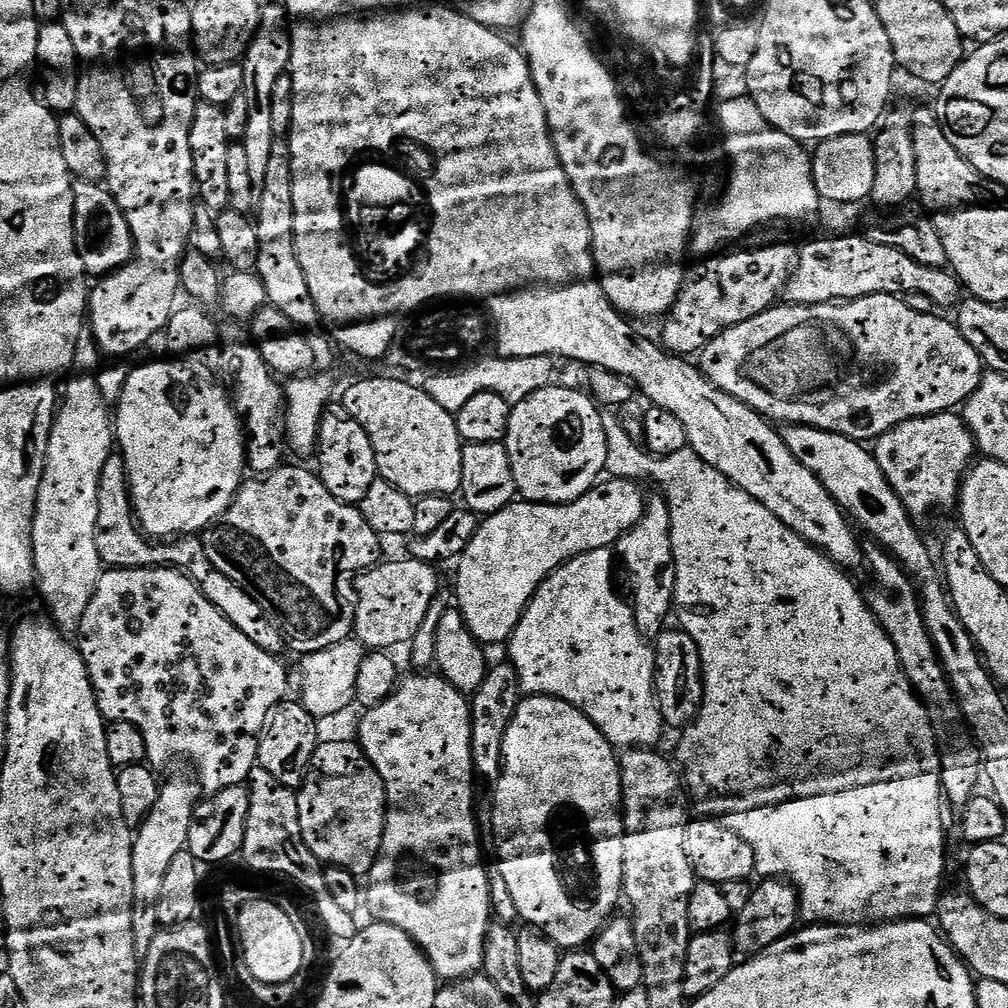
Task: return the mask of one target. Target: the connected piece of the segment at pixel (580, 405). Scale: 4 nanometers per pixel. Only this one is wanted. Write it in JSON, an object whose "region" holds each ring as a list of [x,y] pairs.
{"region":[[[549,386],[512,405],[510,422],[503,438],[508,451],[513,482],[521,501],[530,504],[569,504],[596,487],[606,466],[605,417],[587,391]]]}

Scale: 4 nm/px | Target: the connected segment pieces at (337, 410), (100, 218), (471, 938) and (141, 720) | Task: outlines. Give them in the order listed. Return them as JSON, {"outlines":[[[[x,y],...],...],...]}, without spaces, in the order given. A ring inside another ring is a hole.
{"outlines":[[[[329,406],[325,408],[320,417],[320,435],[318,437],[318,457],[320,480],[338,498],[347,504],[359,505],[362,498],[366,498],[366,490],[378,478],[374,446],[370,446],[370,438],[362,426],[342,406]]],[[[76,180],[72,186],[74,198],[74,238],[89,277],[103,278],[119,270],[134,255],[132,231],[118,202],[103,183],[95,180]]],[[[412,674],[399,681],[392,693],[385,700],[363,713],[360,720],[360,737],[358,743],[364,752],[369,764],[378,774],[381,784],[384,785],[384,799],[387,811],[384,813],[384,837],[380,843],[380,853],[372,863],[371,872],[366,876],[366,908],[372,915],[373,921],[390,926],[398,926],[424,951],[424,956],[435,970],[441,981],[451,982],[463,980],[465,976],[477,975],[483,969],[484,944],[487,942],[488,929],[494,923],[493,905],[491,902],[488,868],[484,864],[484,856],[480,853],[481,829],[478,827],[478,813],[476,814],[476,792],[472,789],[474,767],[471,754],[471,706],[467,695],[455,688],[450,681],[440,674]]],[[[114,568],[105,571],[96,584],[94,594],[86,606],[78,625],[80,640],[78,647],[86,662],[86,670],[90,674],[92,689],[98,702],[98,710],[108,722],[130,722],[142,734],[146,742],[146,760],[153,769],[161,770],[171,760],[189,760],[196,767],[194,773],[199,787],[205,793],[213,794],[230,787],[238,787],[247,781],[253,768],[257,767],[256,755],[260,731],[266,722],[266,714],[274,710],[289,695],[288,672],[280,661],[279,655],[262,650],[231,624],[218,609],[215,608],[202,594],[202,590],[181,569],[178,568]]]]}

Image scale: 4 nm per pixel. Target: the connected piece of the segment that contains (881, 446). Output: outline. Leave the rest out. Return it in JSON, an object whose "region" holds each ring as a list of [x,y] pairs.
{"region":[[[955,411],[916,416],[897,428],[891,428],[874,441],[877,466],[913,518],[957,507],[960,486],[973,463],[972,455],[977,455],[977,452],[972,431],[965,426],[963,415]]]}

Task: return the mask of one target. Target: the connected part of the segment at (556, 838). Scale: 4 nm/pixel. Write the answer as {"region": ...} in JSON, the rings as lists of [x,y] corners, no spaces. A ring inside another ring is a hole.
{"region":[[[525,695],[519,701],[508,729],[504,734],[500,756],[502,767],[499,769],[498,779],[495,781],[496,793],[492,796],[491,831],[496,834],[496,844],[500,847],[500,861],[498,867],[506,878],[507,889],[510,890],[517,907],[519,919],[525,925],[531,926],[550,937],[562,950],[580,950],[591,945],[596,939],[596,933],[608,923],[610,917],[617,911],[616,903],[621,903],[624,887],[624,821],[622,819],[622,801],[620,799],[620,761],[617,749],[608,741],[570,702],[562,702],[557,696],[529,696]]]}

